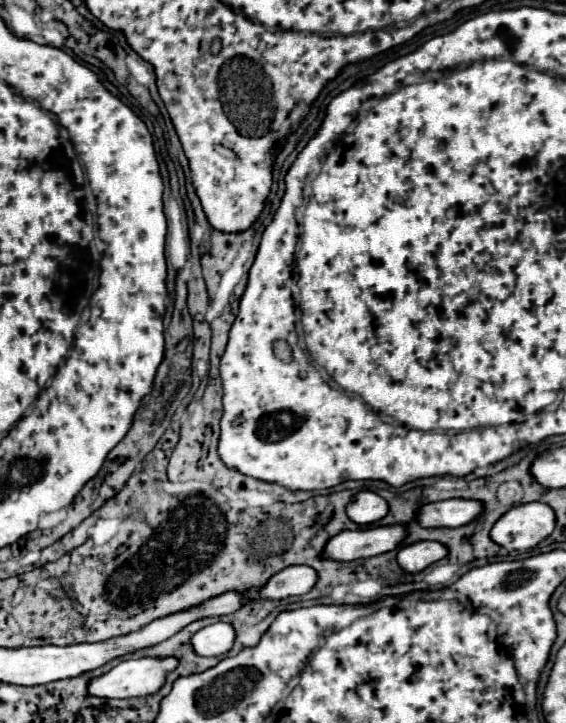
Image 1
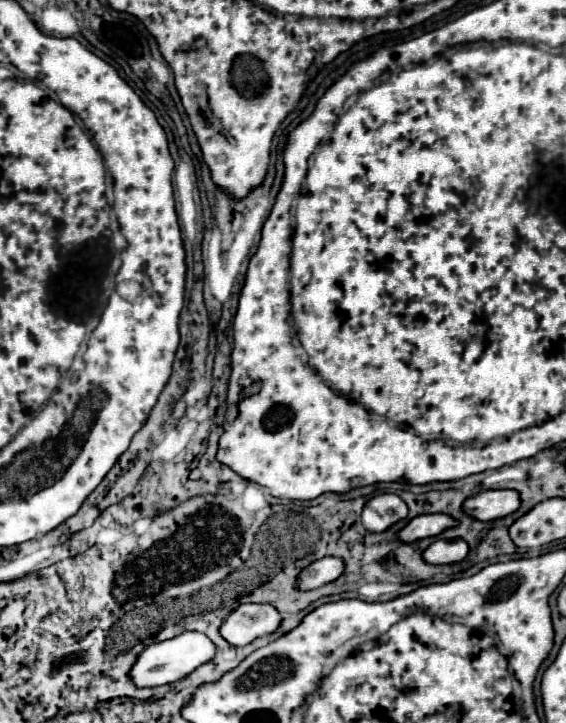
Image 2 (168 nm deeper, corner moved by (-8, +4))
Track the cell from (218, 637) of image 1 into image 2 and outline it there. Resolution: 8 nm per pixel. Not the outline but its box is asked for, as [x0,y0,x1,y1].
[221,604,281,646]

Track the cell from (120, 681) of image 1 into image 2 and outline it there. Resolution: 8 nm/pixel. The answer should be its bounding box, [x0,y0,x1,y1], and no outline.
[131,632,217,688]

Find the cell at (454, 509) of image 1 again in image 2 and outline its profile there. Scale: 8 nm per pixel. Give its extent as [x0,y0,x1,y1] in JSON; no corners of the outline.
[463,490,521,522]

